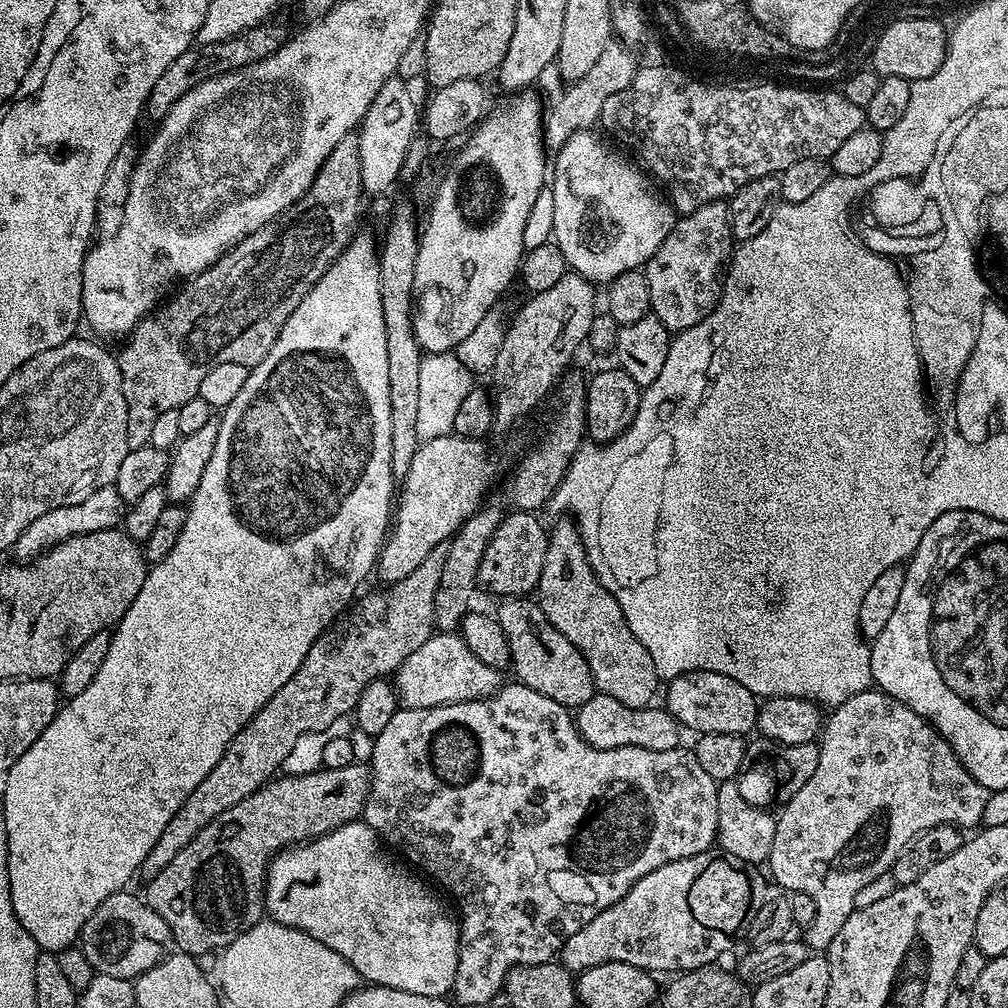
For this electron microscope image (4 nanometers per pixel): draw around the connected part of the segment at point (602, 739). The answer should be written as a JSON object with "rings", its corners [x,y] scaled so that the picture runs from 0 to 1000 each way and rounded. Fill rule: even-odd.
{"rings":[[[592,687],[576,702],[570,703],[569,713],[575,731],[585,740],[605,744],[613,740],[637,740],[637,744],[669,744],[676,741],[676,719],[658,701],[626,702],[617,700],[613,692]]]}

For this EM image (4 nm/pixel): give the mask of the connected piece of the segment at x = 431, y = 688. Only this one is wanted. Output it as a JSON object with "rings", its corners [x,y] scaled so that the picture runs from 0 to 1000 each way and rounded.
{"rings":[[[434,626],[426,635],[419,637],[407,653],[395,660],[391,668],[391,682],[393,693],[400,701],[430,702],[489,690],[498,681],[496,671],[493,664],[482,661],[482,657],[466,649],[466,641],[462,641],[455,629]]]}

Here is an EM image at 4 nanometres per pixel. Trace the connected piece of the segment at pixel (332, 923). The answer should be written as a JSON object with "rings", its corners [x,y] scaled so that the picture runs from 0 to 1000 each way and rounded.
{"rings":[[[355,813],[312,833],[303,833],[275,845],[265,860],[266,869],[262,873],[265,908],[280,919],[306,925],[308,931],[319,935],[319,938],[327,938],[327,942],[339,946],[339,950],[351,958],[358,973],[387,978],[391,982],[407,982],[407,986],[443,989],[454,962],[456,918],[453,910],[440,902],[439,895],[416,868],[408,869],[396,852],[385,850],[384,844],[372,823]]]}

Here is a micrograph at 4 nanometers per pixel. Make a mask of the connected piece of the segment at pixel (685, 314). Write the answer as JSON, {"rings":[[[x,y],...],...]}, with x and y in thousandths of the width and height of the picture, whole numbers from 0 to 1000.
{"rings":[[[709,198],[700,204],[692,204],[692,208],[676,213],[665,232],[661,232],[657,244],[653,244],[651,251],[637,266],[641,284],[645,284],[646,313],[655,316],[667,331],[696,319],[696,315],[700,315],[710,307],[714,298],[714,289],[718,287],[718,275],[727,249],[728,239],[724,228],[722,204],[718,198]]]}

